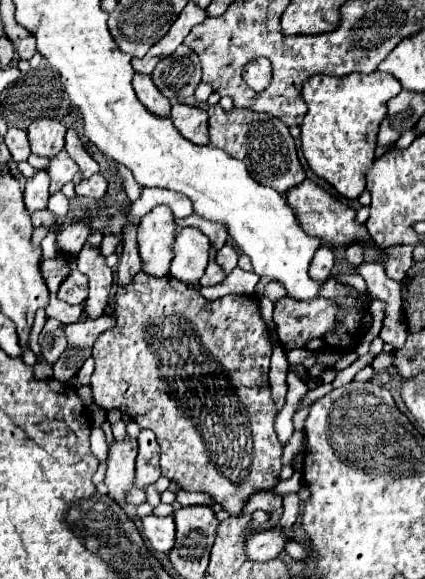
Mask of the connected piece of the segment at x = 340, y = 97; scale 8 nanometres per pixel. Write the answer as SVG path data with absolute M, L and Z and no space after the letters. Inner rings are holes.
M389 72L311 76L303 84L307 114L301 122L301 148L311 170L327 180L345 198L357 198L365 190L365 174L375 156L379 120L387 114L387 100L401 92L399 80Z

